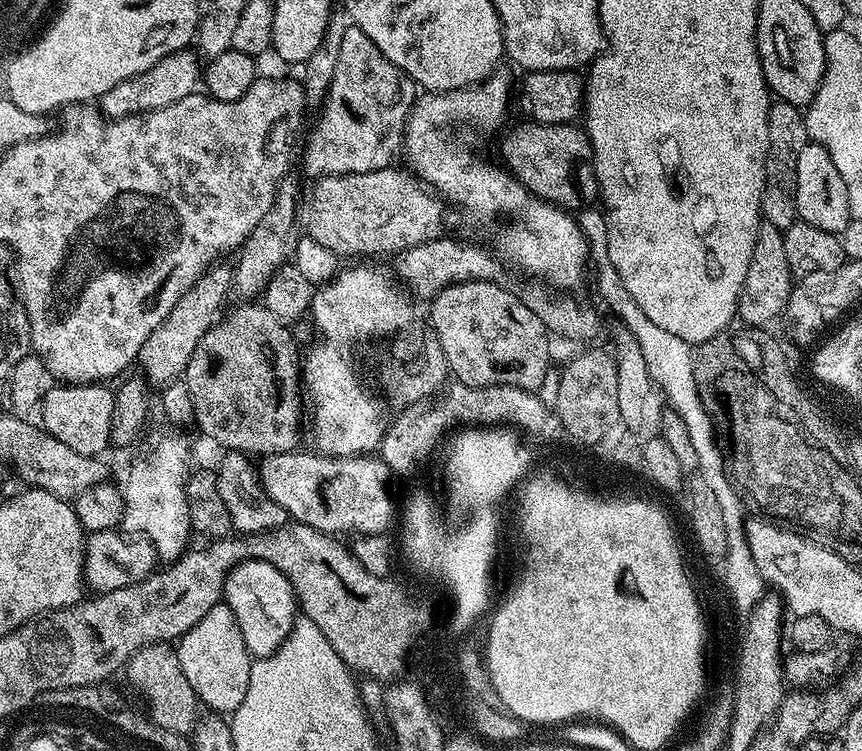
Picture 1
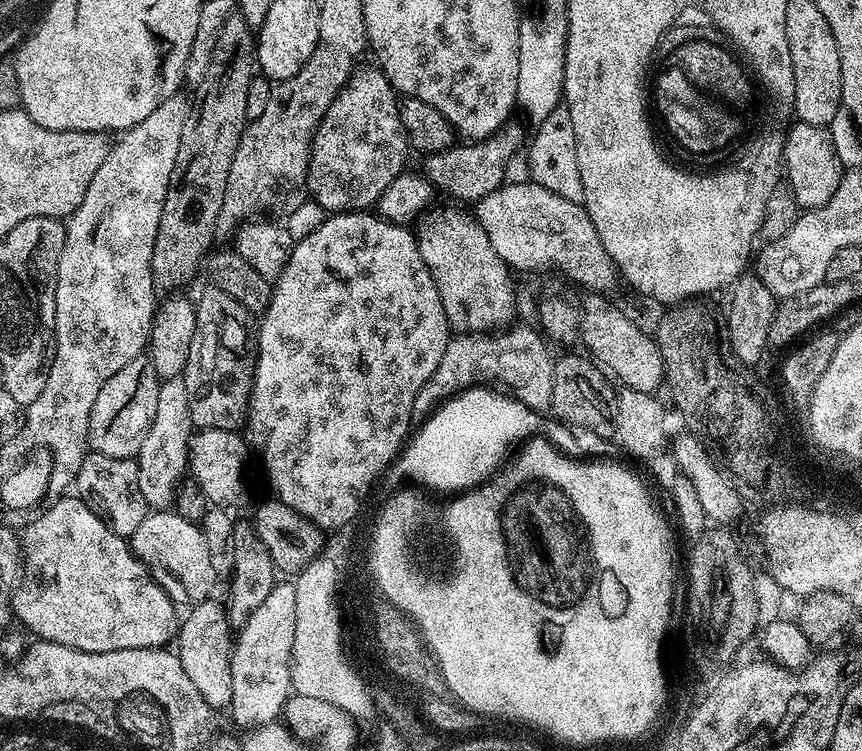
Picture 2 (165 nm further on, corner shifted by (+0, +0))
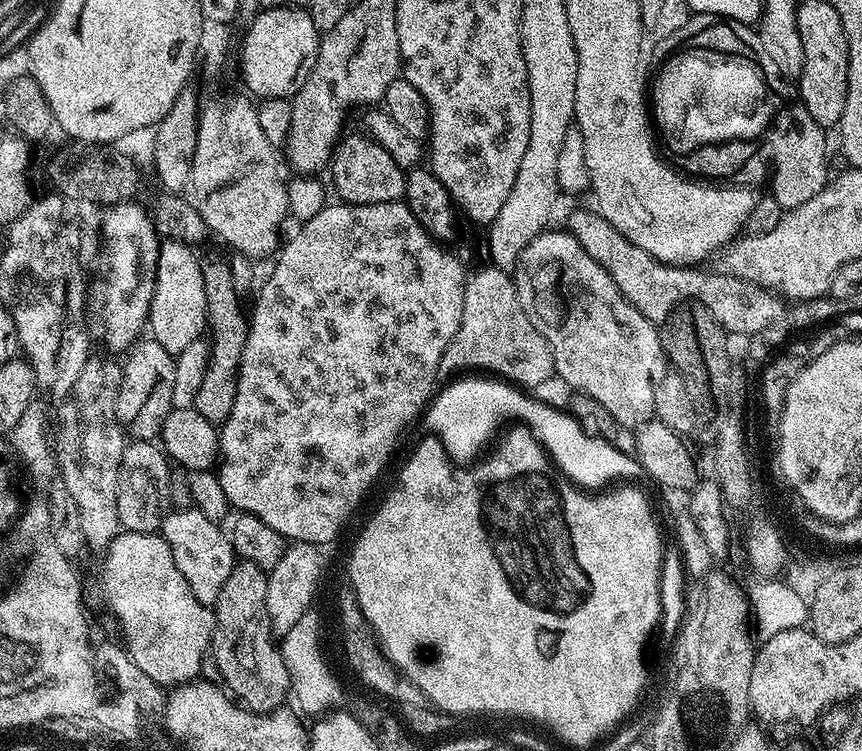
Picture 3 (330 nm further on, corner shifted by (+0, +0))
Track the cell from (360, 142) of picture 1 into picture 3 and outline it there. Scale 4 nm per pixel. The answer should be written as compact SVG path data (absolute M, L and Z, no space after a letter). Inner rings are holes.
M367 134L360 136L345 135L337 143L330 161L332 184L341 201L345 204L385 204L391 200L400 200L404 194L405 169L400 168Z

